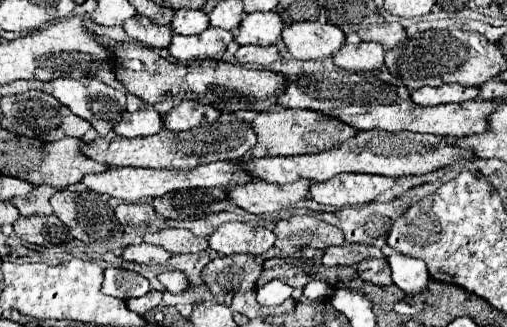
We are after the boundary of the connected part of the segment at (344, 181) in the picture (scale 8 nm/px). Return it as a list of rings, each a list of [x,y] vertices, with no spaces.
[[[341,173],[329,181],[313,183],[309,187],[309,197],[321,205],[345,207],[345,205],[363,205],[373,201],[379,193],[391,189],[395,179],[381,175],[363,175],[363,173]]]

